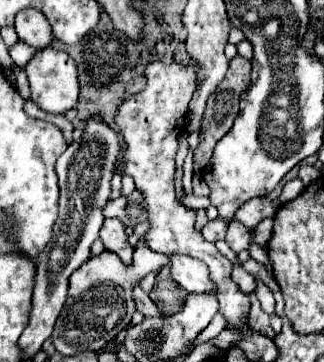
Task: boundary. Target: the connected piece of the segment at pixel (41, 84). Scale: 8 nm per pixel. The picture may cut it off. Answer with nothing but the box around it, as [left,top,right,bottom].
[25,47,79,113]

